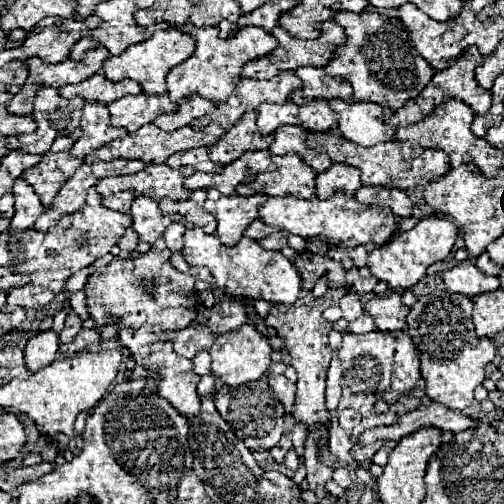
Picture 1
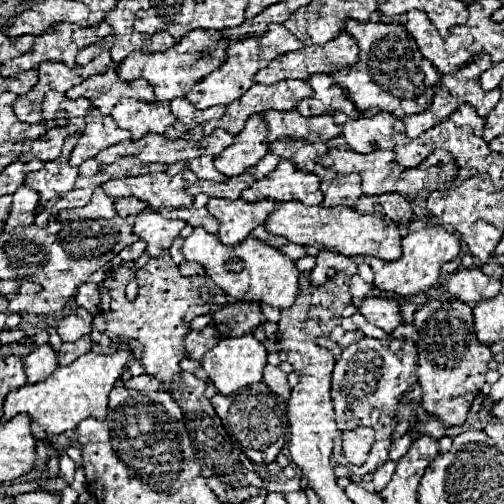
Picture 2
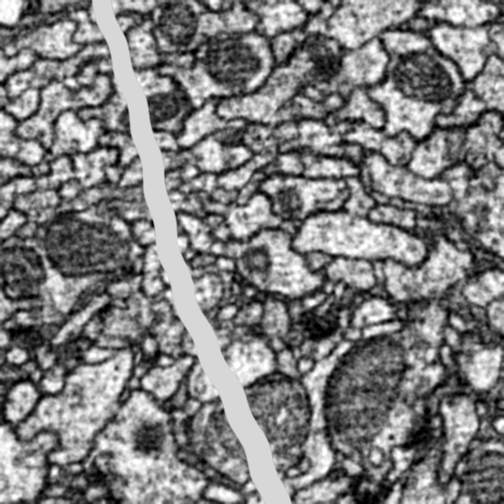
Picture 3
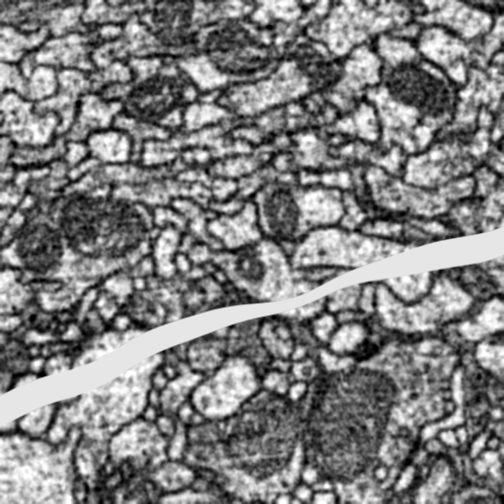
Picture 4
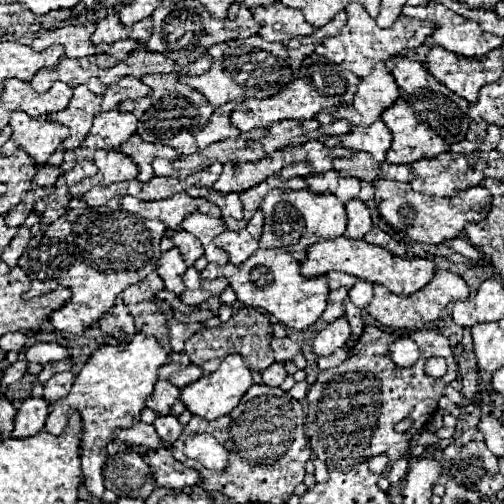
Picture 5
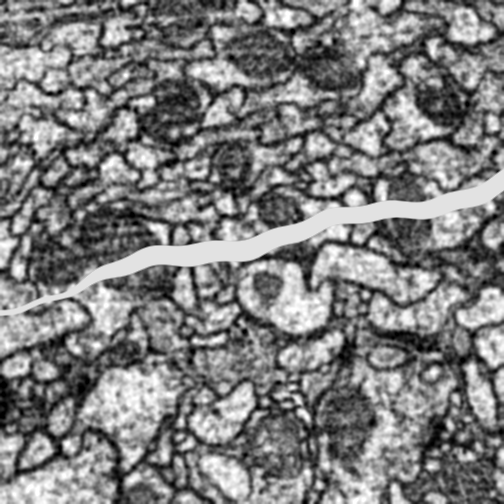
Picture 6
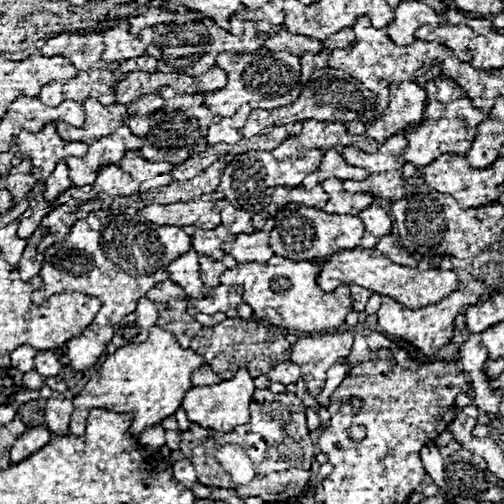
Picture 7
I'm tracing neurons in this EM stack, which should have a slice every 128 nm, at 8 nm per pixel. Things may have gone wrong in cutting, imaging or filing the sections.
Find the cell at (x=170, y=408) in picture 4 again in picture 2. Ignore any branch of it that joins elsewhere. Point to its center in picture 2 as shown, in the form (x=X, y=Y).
(x=142, y=382)

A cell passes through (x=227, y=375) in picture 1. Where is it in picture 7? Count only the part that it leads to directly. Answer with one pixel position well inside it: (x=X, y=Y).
(x=221, y=407)

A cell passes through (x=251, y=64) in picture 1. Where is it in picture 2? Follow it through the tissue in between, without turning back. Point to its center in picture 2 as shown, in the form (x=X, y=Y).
(x=342, y=52)

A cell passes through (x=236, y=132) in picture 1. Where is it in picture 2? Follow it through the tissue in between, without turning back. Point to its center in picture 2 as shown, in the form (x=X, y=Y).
(x=249, y=147)

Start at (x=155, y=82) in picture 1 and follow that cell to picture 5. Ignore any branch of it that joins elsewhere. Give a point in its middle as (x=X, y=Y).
(x=250, y=68)

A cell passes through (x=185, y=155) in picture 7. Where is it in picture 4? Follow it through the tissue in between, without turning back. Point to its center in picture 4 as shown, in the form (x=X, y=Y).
(x=159, y=92)

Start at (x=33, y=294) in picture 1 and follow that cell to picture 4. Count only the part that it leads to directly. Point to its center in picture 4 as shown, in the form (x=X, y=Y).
(x=87, y=237)

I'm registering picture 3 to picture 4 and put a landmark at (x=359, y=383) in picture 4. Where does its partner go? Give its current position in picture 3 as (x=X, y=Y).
(x=371, y=361)

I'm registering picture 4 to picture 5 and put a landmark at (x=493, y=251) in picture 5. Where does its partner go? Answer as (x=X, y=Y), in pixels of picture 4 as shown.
(x=499, y=265)

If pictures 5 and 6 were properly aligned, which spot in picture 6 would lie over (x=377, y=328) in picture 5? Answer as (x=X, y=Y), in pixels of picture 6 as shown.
(x=376, y=330)

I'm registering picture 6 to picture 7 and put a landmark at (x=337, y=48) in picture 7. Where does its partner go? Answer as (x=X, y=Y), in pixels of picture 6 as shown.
(x=338, y=30)

